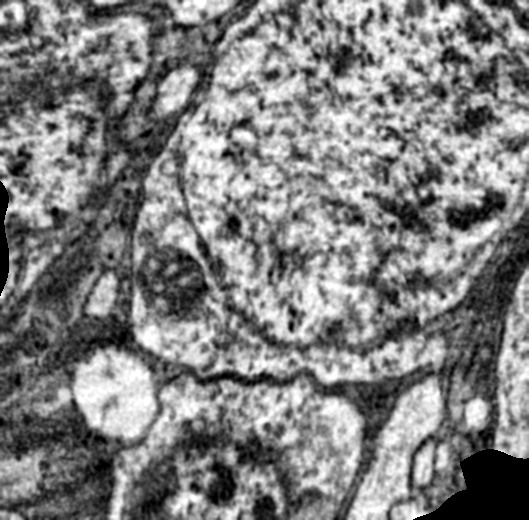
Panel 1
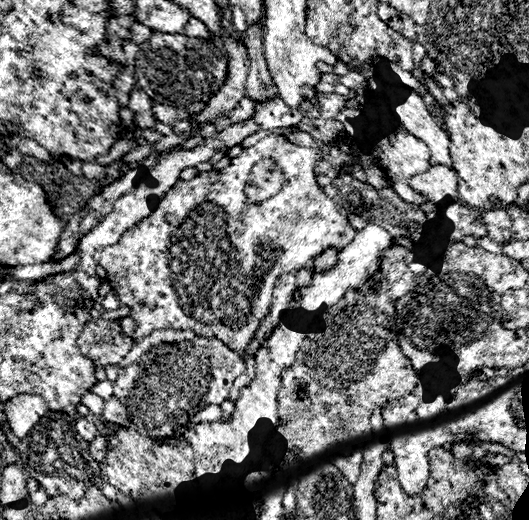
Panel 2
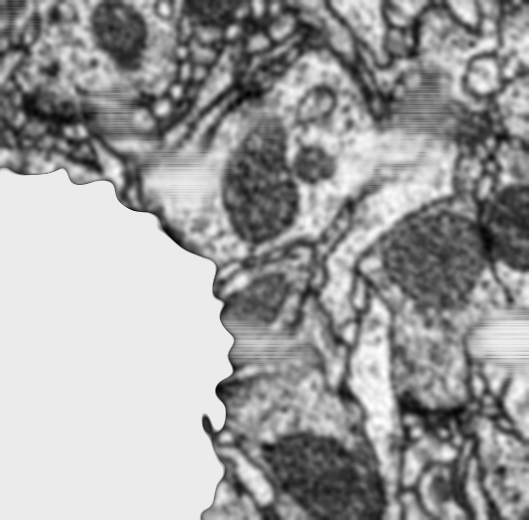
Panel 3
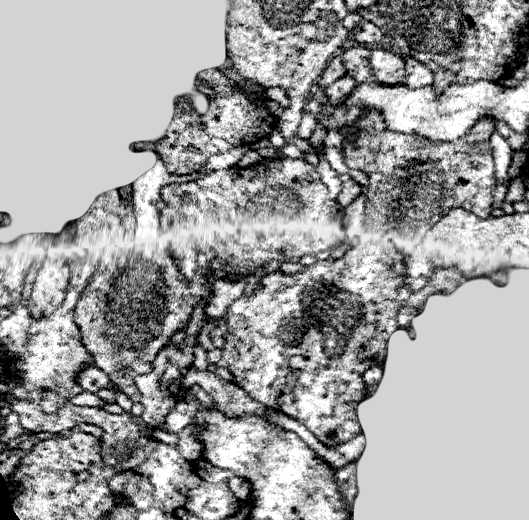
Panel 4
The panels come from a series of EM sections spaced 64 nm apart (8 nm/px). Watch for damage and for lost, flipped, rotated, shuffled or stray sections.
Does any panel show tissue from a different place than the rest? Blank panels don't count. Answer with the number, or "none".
1

